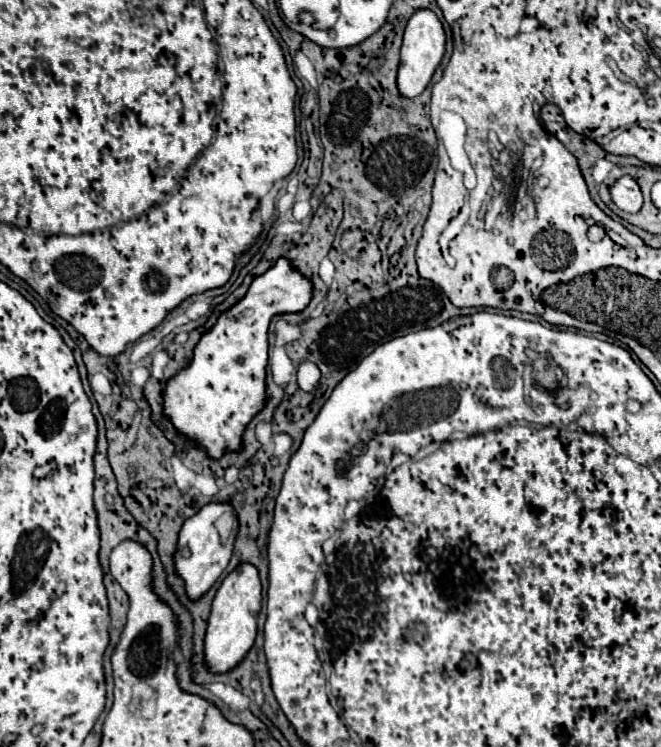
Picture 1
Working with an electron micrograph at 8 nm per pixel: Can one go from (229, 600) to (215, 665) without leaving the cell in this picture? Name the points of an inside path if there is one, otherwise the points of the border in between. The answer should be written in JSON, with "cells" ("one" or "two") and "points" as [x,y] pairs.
{"cells":"one","points":[[233,634]]}

